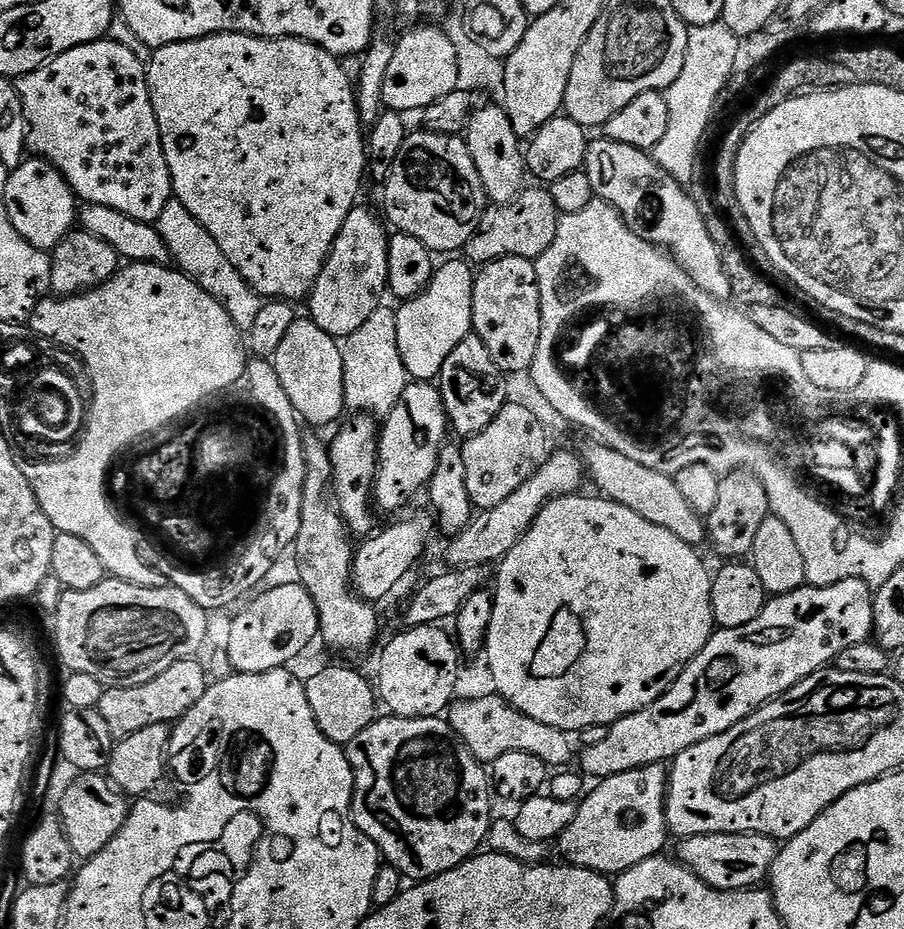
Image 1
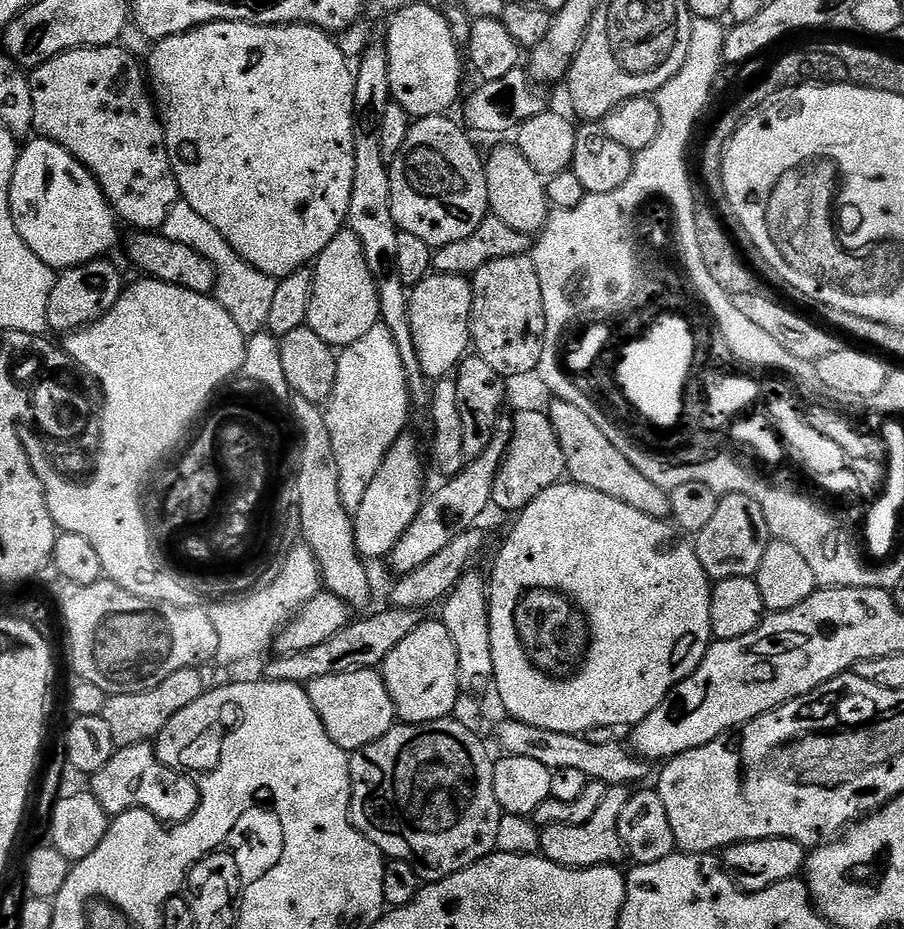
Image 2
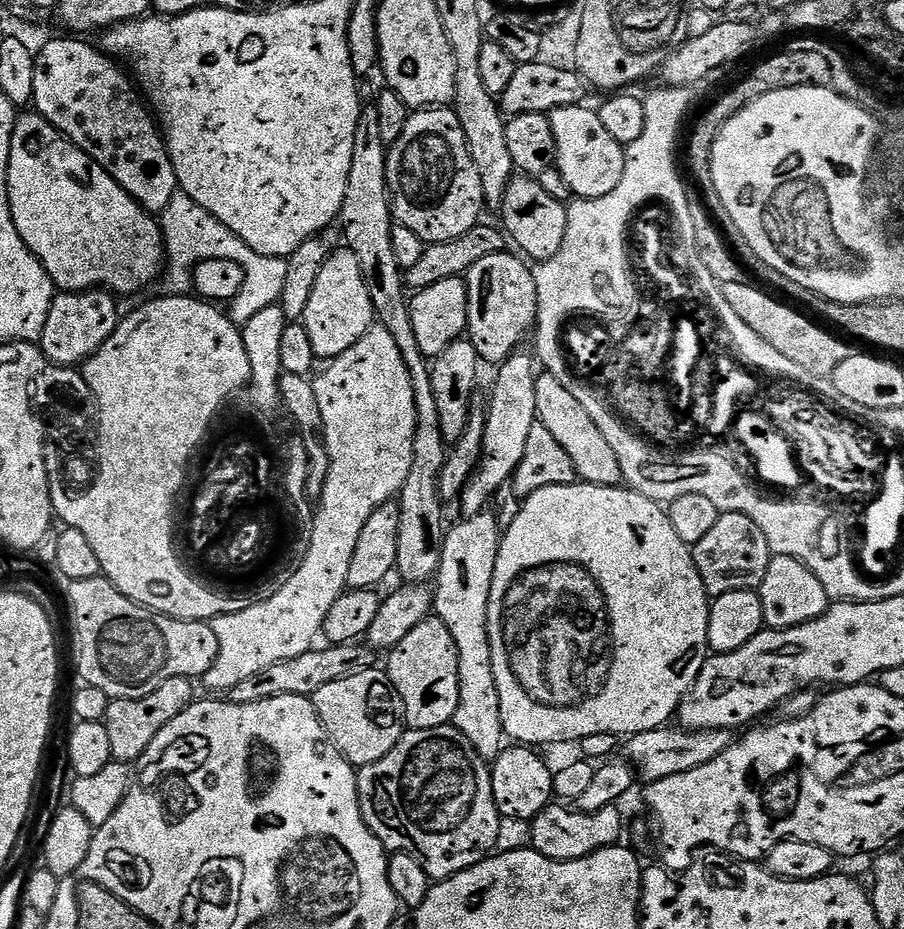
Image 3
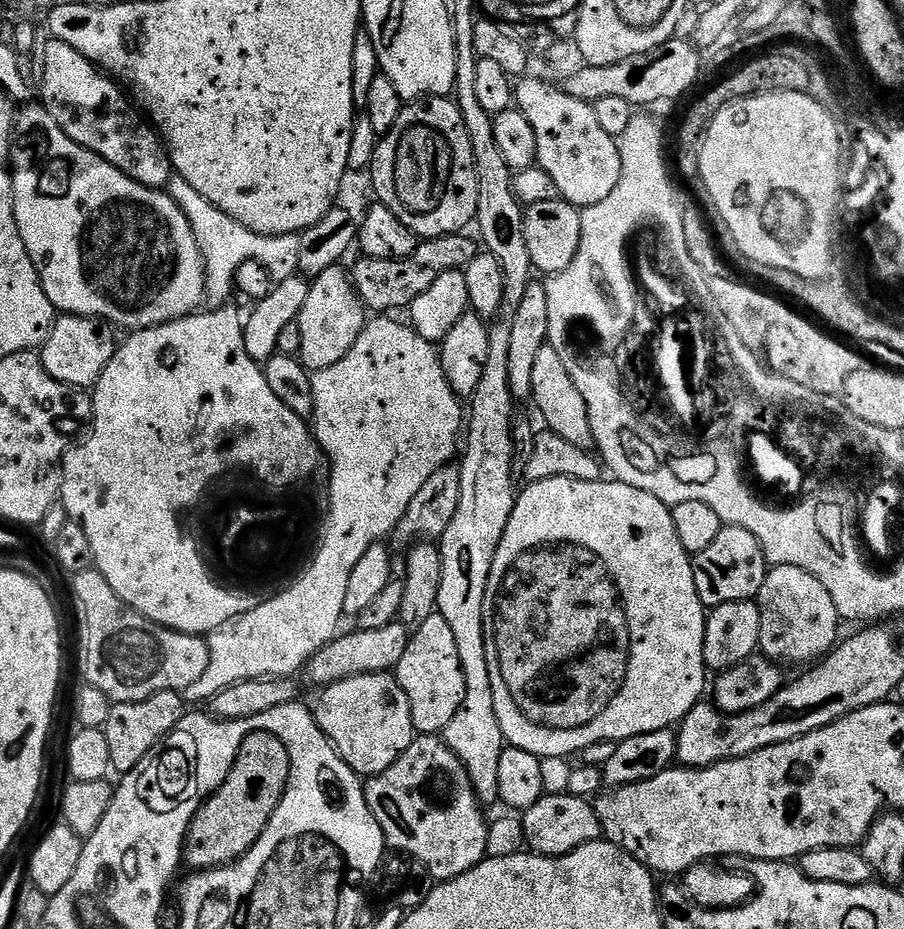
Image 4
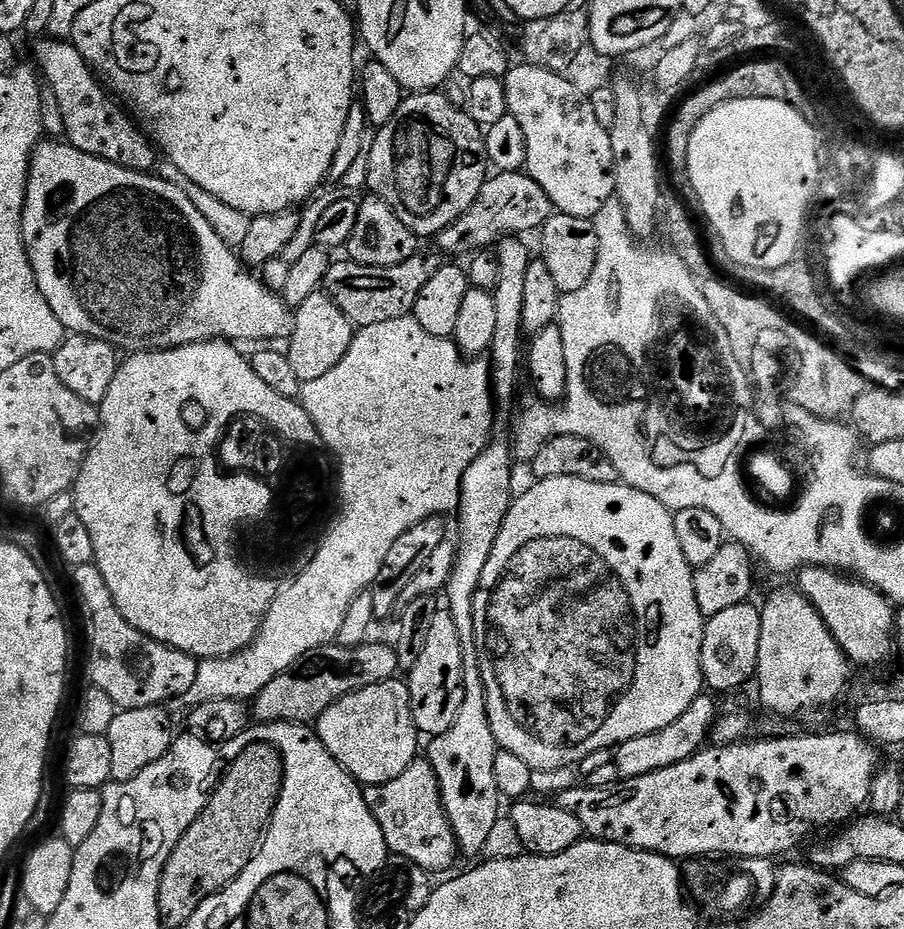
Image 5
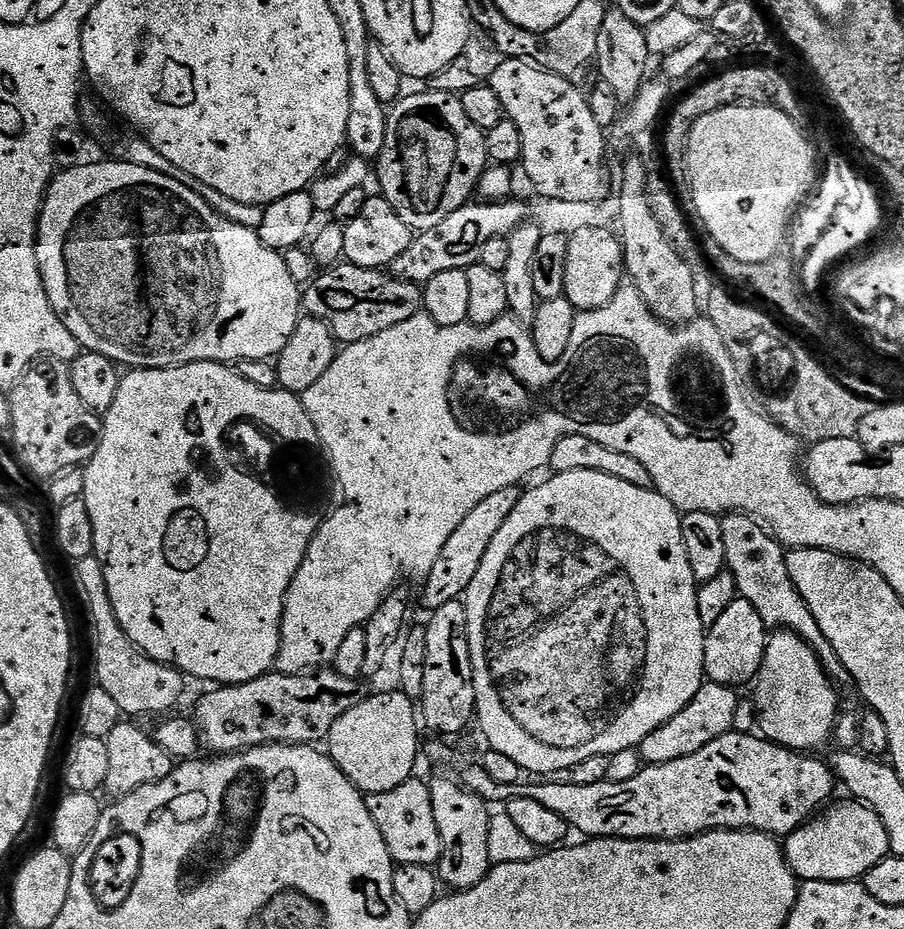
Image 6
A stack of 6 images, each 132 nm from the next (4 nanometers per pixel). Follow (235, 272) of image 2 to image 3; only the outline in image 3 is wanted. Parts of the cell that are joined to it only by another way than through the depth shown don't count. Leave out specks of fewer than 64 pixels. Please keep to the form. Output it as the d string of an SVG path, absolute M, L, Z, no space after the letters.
M177 191L174 198L158 216L160 228L164 232L164 254L166 257L166 271L162 276L163 291L169 296L186 296L190 292L190 281L194 276L194 269L203 260L217 260L226 258L230 262L238 262L244 271L244 289L230 302L230 319L233 324L242 326L255 318L266 306L280 303L282 289L286 287L287 259L283 256L263 256L258 250L250 250L234 230L222 226L210 210L202 210L194 198L186 193Z

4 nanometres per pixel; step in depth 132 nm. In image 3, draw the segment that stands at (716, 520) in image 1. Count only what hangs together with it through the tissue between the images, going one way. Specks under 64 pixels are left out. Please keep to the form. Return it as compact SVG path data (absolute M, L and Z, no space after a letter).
M726 512L721 514L718 522L702 538L702 542L691 545L692 557L698 566L698 574L702 578L702 586L709 597L730 594L734 590L756 590L766 578L766 570L770 570L772 551L766 542L766 534L746 514Z

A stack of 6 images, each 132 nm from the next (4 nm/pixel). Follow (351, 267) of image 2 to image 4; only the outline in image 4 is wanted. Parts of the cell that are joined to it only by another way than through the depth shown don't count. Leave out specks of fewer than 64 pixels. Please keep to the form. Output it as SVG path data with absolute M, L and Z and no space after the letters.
M337 266L322 270L322 274L311 277L306 302L300 311L298 325L301 328L301 348L298 353L309 373L327 372L358 342L366 323L366 309L352 284L349 269Z

